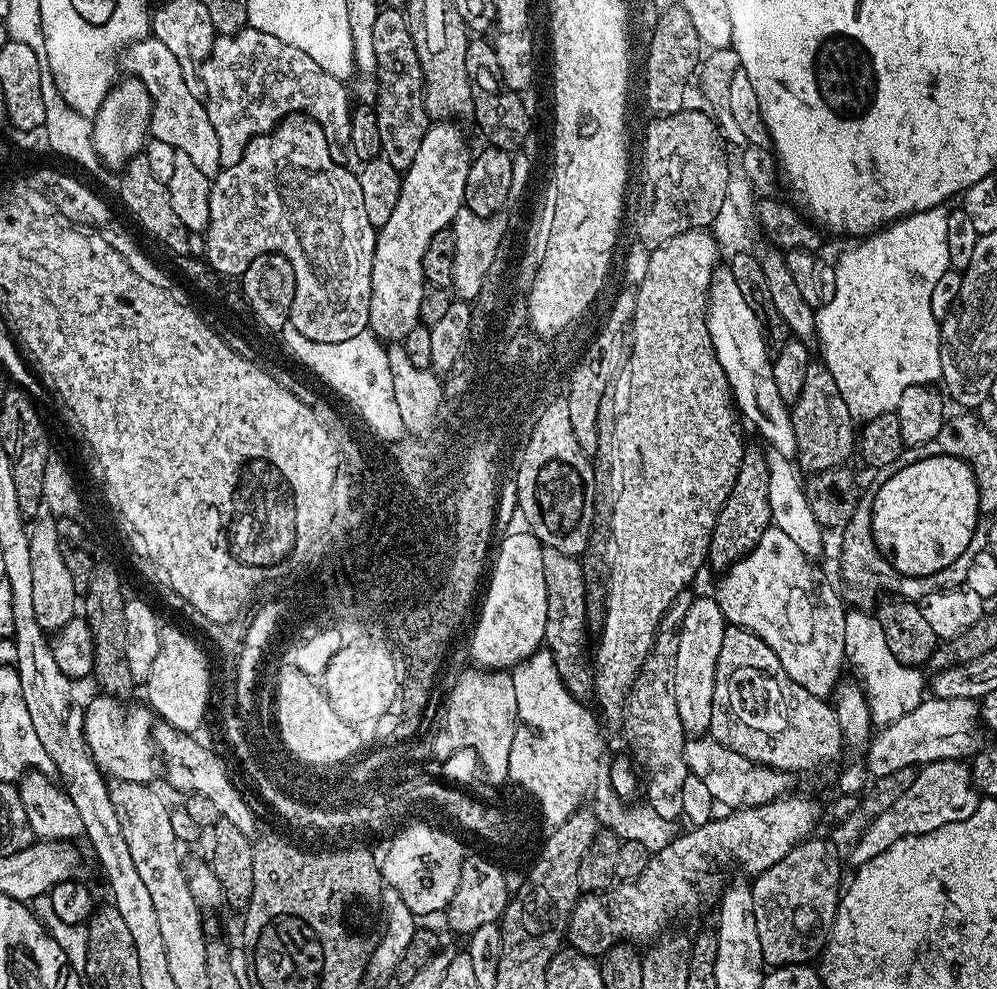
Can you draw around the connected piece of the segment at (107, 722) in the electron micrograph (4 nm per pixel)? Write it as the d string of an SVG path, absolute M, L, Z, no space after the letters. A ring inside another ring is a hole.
M97 694L84 707L83 736L92 760L101 767L102 774L116 782L151 783L158 768L158 752L153 743L154 714L142 704L136 706L121 699Z

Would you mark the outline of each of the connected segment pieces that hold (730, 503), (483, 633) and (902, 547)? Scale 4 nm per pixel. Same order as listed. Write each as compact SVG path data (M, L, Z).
M748 446L744 449L740 469L734 478L734 486L730 486L730 494L726 502L722 502L722 510L718 510L718 518L714 522L708 547L707 567L720 568L719 570L731 568L747 552L754 550L754 546L758 546L762 534L771 524L768 457L763 447L760 449Z
M523 531L510 534L501 542L498 558L488 576L486 596L480 602L482 608L470 650L478 663L475 665L486 670L514 668L543 645L547 611L543 545L531 531Z
M938 455L916 460L892 477L878 484L876 497L872 500L872 543L877 552L892 565L901 576L924 576L934 574L950 566L963 554L975 536L976 525L981 523L980 490L976 475L969 461L958 457Z

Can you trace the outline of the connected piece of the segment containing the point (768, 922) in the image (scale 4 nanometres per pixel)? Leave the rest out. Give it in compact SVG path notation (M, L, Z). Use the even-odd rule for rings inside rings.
M808 838L801 841L786 854L786 858L778 861L778 870L774 872L764 871L753 879L752 889L756 891L756 900L754 902L754 916L756 920L756 929L762 949L762 956L765 965L769 967L780 967L788 964L807 963L808 955L812 956L823 947L823 939L818 935L808 932L806 928L830 928L837 916L837 906L840 904L842 895L842 868L840 866L840 854L836 845L828 840L814 840ZM776 896L780 898L782 906L776 905ZM787 907L798 908L796 915L787 913Z

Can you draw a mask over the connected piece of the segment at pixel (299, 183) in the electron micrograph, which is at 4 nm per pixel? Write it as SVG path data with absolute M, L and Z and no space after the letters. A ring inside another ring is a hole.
M292 115L288 120L275 135L253 137L244 151L244 157L230 168L223 167L213 177L209 185L210 222L204 232L207 248L204 256L218 275L239 277L251 262L250 240L246 234L250 226L250 204L236 204L244 200L244 196L248 202L248 192L236 192L244 188L234 184L232 174L246 170L244 176L280 180L280 200L284 200L284 208L296 208L296 228L304 228L304 236L300 236L300 248L292 252L290 260L297 279L290 323L314 342L346 342L346 338L354 338L354 334L344 330L340 332L344 316L342 312L350 308L344 304L350 302L350 290L342 290L342 286L348 288L354 280L372 280L372 272L348 268L346 262L354 252L346 250L340 242L338 224L372 226L372 223L370 218L366 218L366 206L362 206L359 175L353 169L351 172L344 168L348 166L341 161L330 158L329 142L322 126L310 117L299 119ZM257 164L264 168L264 172L252 172Z

